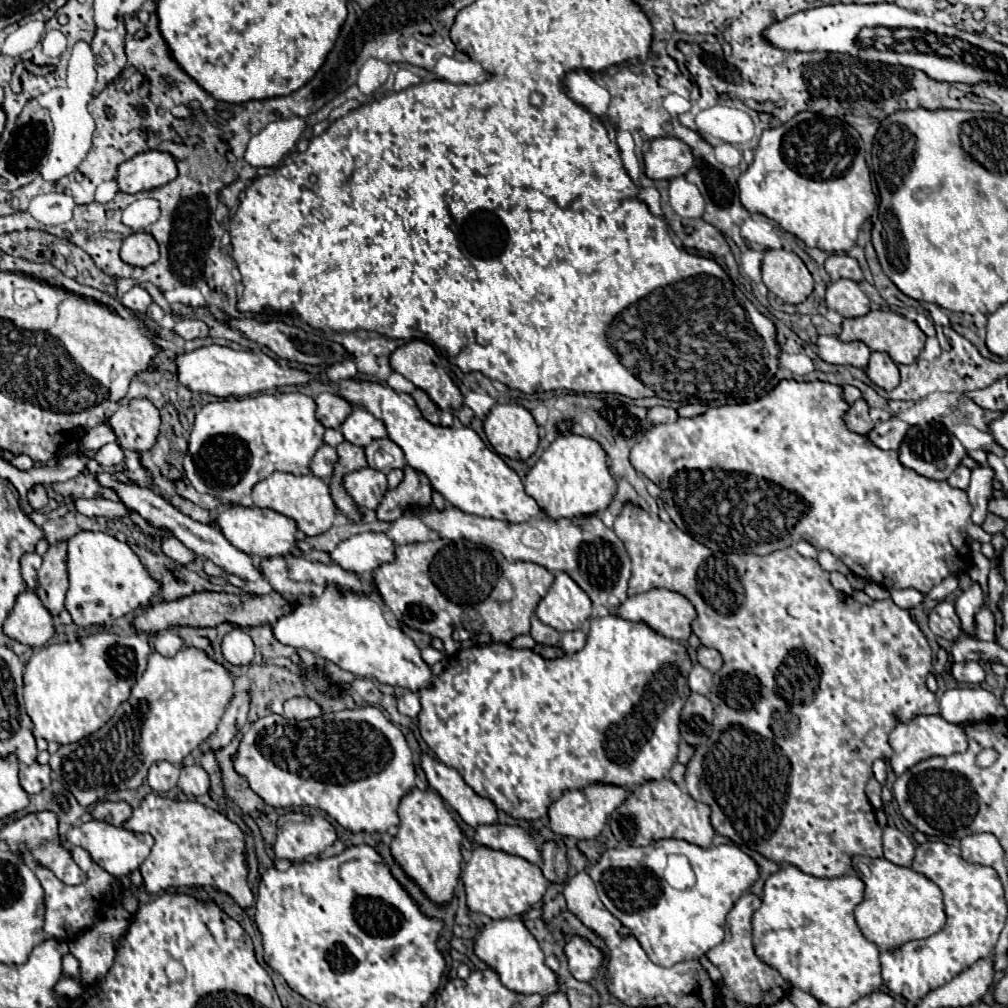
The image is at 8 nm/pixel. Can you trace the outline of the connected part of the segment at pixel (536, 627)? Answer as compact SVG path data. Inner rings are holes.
M535 616L531 618L531 632L529 632L529 636L537 644L545 644L545 646L557 646L559 644L559 638L561 638L561 634L555 628L539 622Z

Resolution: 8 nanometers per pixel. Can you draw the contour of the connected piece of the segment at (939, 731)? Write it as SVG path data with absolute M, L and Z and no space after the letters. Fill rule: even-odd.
M915 716L913 720L899 724L891 734L889 734L889 744L893 748L891 756L891 770L899 776L905 770L909 770L913 764L929 758L929 756L949 756L955 752L965 752L967 750L967 738L961 730L959 724L949 724L941 716Z

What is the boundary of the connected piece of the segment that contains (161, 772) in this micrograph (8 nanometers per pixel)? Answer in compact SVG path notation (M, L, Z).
M155 762L149 768L147 782L159 794L175 788L177 786L177 780L179 780L179 766L171 764L171 762Z

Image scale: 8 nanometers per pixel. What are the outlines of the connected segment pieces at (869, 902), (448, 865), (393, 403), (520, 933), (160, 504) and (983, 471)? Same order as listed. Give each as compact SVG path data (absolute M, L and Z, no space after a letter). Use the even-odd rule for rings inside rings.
M853 858L855 864L865 864L869 868L869 876L861 876L865 880L865 898L855 908L855 920L863 932L863 936L877 944L879 950L897 950L909 940L921 940L937 934L945 926L943 912L943 896L937 884L929 878L913 872L911 868L895 866L885 858Z
M411 788L399 804L399 832L391 842L391 854L433 902L449 902L461 874L461 828L445 806L445 800L431 788Z
M341 380L331 382L337 394L351 404L363 404L375 418L383 420L389 438L403 450L405 460L411 468L427 474L431 486L441 492L455 508L483 518L495 518L505 522L529 522L543 514L539 504L525 492L519 474L509 468L503 458L489 450L485 442L471 428L443 428L427 422L415 400L409 394L397 394L389 386L363 380Z
M519 918L497 920L497 922L489 922L487 926L483 926L479 936L475 938L475 954L499 974L501 982L509 990L513 990L517 994L549 996L559 990L557 974L545 966L541 946L529 934L529 930L525 928L525 924Z
M109 472L95 474L95 478L97 478L103 486L113 488L113 490L119 494L121 502L123 502L129 510L139 512L139 514L141 514L147 522L151 522L153 526L159 526L159 528L169 530L177 540L181 540L181 542L183 542L189 550L193 550L197 556L205 556L205 558L213 560L219 568L223 568L225 572L229 572L229 574L233 574L233 576L241 576L241 580L245 580L245 582L255 582L257 578L261 578L261 572L259 572L259 568L253 566L253 560L251 560L245 552L241 552L241 550L237 550L235 546L231 546L231 544L227 542L227 538L225 538L217 528L213 528L211 524L195 522L193 518L189 518L189 516L185 516L183 512L179 512L175 506L171 506L167 500L163 500L159 494L151 492L149 488L141 488L141 486L135 486L135 484L117 482L117 480L113 480L113 476L111 476Z
M977 464L973 470L971 470L971 484L967 488L967 496L969 496L969 502L973 506L973 514L971 514L971 520L973 524L981 526L985 522L985 516L987 516L987 504L989 500L993 498L993 478L995 478L995 472L991 466L981 466Z

